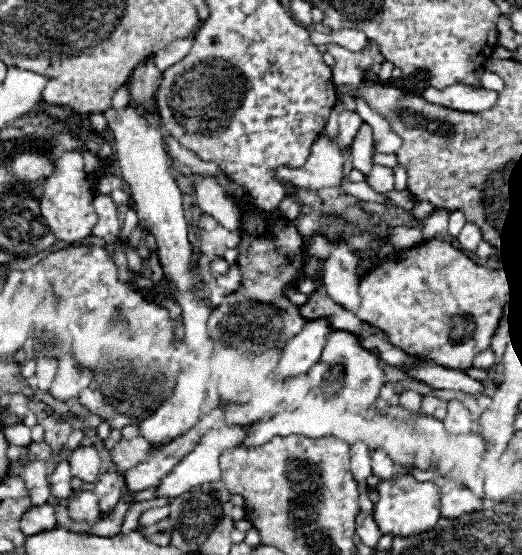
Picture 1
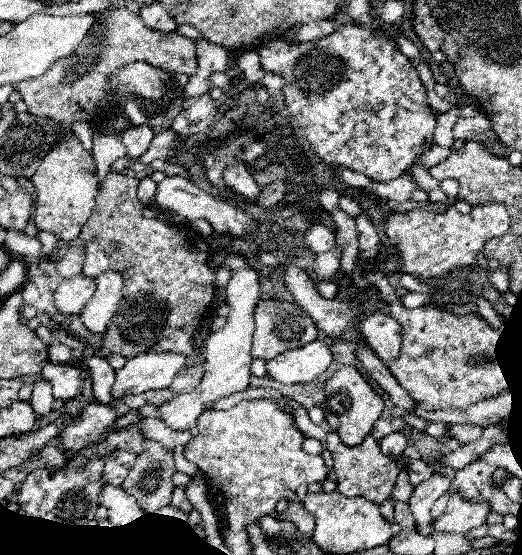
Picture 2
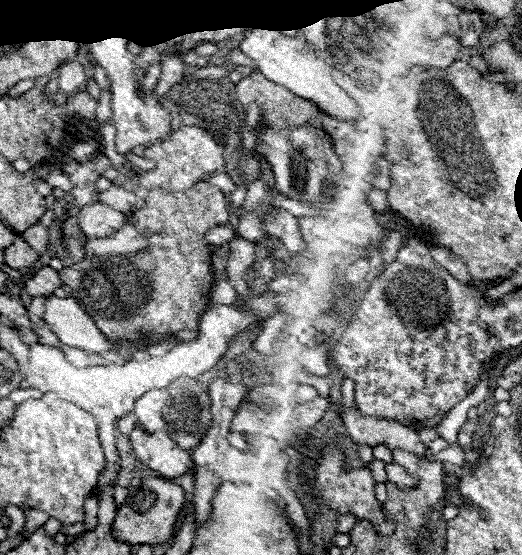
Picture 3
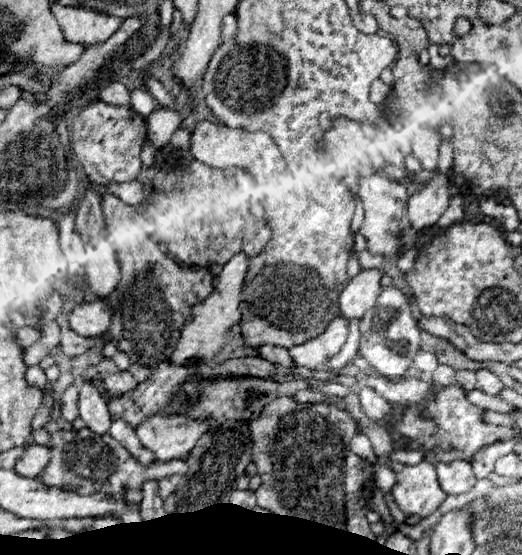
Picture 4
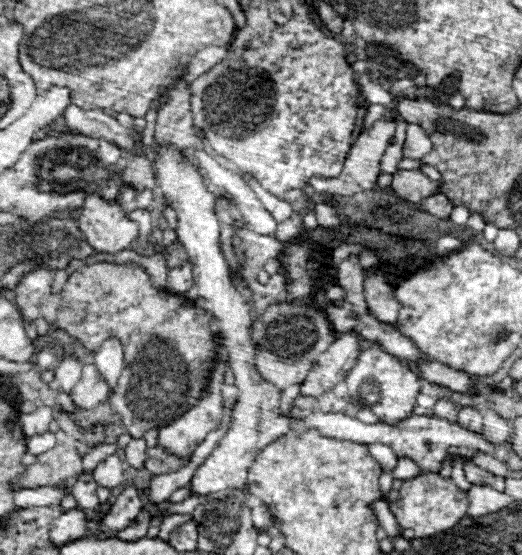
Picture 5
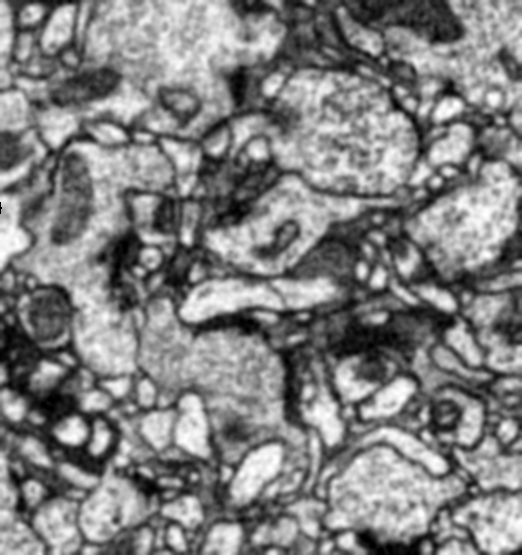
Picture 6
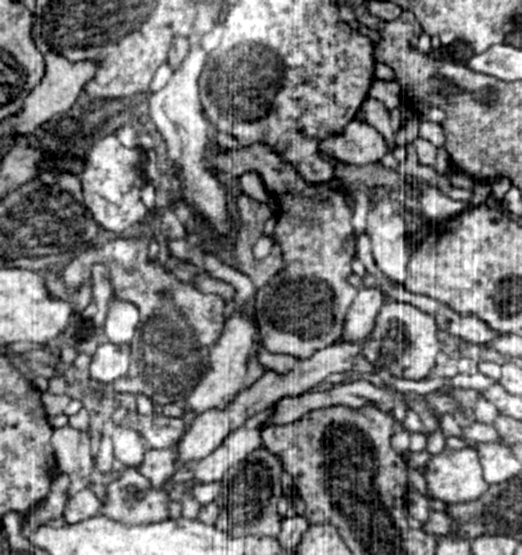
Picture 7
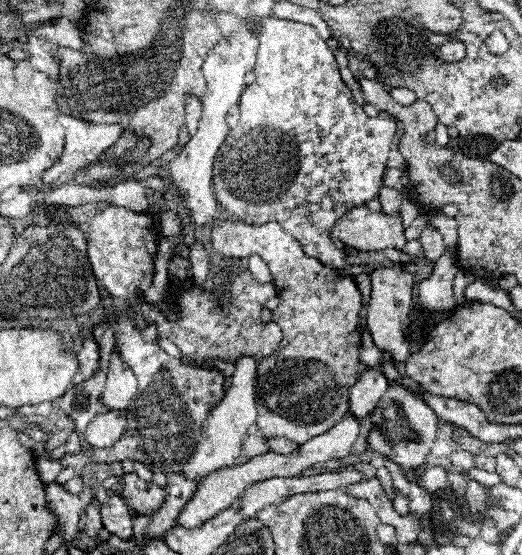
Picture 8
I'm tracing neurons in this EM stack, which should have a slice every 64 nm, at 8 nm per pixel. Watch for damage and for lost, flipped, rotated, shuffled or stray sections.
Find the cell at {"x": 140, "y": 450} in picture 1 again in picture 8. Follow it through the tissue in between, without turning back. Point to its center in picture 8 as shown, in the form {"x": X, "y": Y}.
{"x": 142, "y": 497}

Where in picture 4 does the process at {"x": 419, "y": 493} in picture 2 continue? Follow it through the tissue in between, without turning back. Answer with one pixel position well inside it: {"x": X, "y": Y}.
{"x": 487, "y": 381}

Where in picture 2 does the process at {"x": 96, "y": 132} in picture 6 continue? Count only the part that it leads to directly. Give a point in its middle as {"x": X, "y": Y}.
{"x": 156, "y": 17}

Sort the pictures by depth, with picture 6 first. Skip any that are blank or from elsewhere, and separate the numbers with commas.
6, 2, 3, 5, 1, 7, 8, 4

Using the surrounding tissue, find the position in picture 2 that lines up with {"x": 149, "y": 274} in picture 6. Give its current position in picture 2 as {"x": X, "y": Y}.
{"x": 131, "y": 152}

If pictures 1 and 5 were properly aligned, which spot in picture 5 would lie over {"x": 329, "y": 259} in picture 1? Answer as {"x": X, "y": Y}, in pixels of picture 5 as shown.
{"x": 364, "y": 267}

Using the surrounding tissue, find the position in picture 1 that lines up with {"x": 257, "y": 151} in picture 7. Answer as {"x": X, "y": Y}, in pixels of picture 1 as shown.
{"x": 214, "y": 170}

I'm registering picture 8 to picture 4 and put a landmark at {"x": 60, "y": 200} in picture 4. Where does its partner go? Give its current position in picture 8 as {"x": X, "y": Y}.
{"x": 78, "y": 305}

